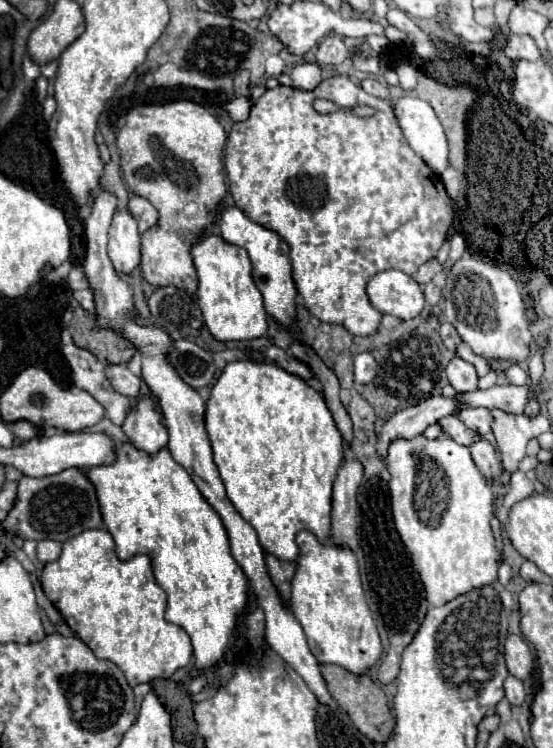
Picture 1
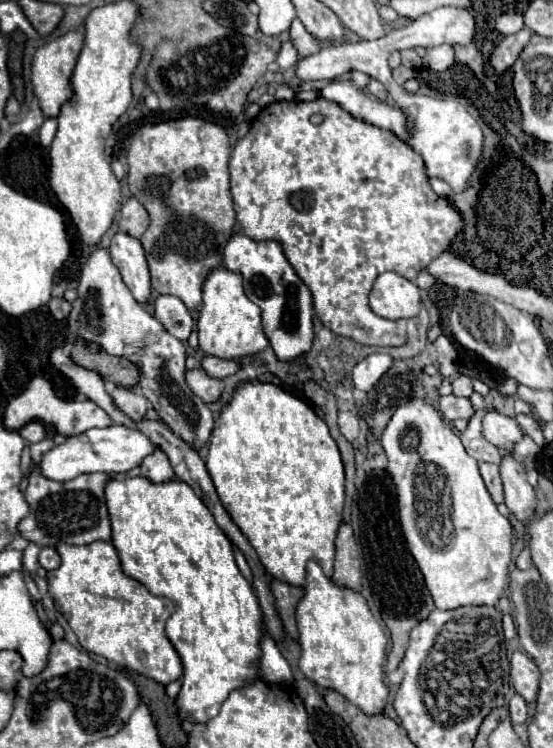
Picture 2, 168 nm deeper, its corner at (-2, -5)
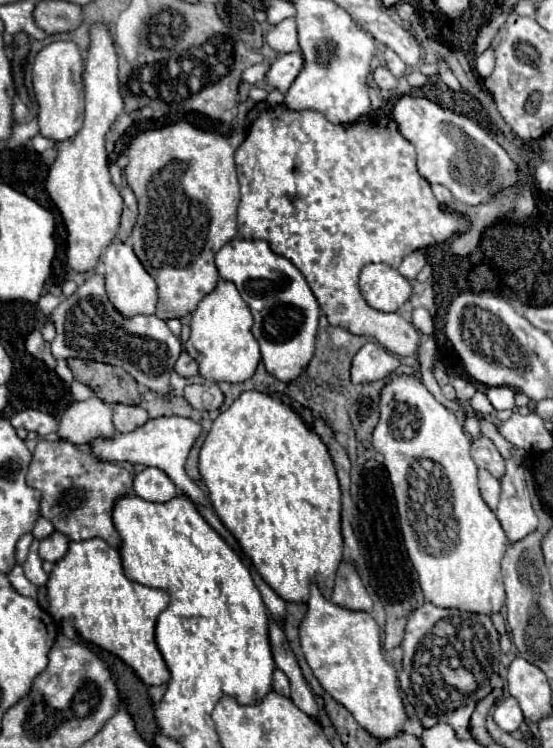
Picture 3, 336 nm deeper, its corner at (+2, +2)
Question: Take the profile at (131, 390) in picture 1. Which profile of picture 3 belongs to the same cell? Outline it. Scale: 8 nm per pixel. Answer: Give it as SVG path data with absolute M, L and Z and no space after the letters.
M113 404L113 424L117 432L131 432L143 426L149 416L141 406L127 406L127 404Z

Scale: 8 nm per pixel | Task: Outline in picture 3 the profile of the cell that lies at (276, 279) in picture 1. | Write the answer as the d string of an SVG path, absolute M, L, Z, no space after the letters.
M235 238L227 242L217 254L215 254L215 266L219 270L221 280L233 282L241 294L241 298L247 302L253 314L253 336L259 342L261 348L261 362L265 364L267 372L275 376L281 382L295 382L299 374L307 368L309 360L313 358L315 350L315 334L317 334L317 324L319 324L319 306L317 300L307 286L303 274L283 256L275 254L267 242L263 240L243 240Z

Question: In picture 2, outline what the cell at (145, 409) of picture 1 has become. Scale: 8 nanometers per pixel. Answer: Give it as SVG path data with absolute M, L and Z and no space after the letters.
M155 447L155 451L151 455L147 455L139 467L141 467L141 475L155 483L163 483L163 481L169 481L175 477L171 463L167 461L167 455L159 447Z

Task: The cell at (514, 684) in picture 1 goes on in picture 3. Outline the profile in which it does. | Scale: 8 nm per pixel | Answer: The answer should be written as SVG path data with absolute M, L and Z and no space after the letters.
M505 698L493 712L493 718L497 722L499 728L503 728L505 732L515 732L521 728L523 724L523 712L519 708L519 702L515 698Z

